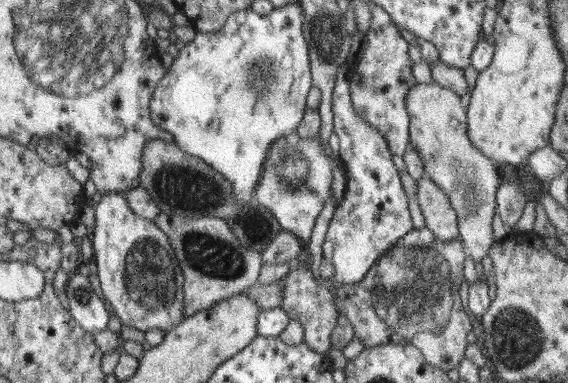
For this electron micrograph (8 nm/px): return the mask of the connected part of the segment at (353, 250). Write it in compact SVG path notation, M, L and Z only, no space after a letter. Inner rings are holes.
M340 65L337 69L331 106L333 109L333 131L337 133L340 140L340 164L343 166L347 186L341 203L335 207L330 220L325 240L323 243L323 260L330 262L334 267L333 280L344 285L354 285L362 282L368 271L375 263L383 257L395 243L400 241L413 227L409 208L409 199L406 197L404 187L398 170L395 166L391 149L387 139L369 124L360 114L355 112L353 99L350 95L350 78L346 76L346 65Z

